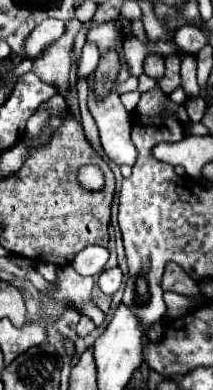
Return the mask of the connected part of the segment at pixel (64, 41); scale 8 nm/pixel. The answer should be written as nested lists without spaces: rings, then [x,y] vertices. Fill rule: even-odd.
[[[72,20],[68,24],[66,32],[62,34],[62,38],[58,42],[54,42],[50,48],[46,48],[38,60],[34,60],[34,74],[40,76],[44,82],[54,84],[58,88],[58,92],[64,96],[70,90],[70,82],[68,82],[70,68],[72,68],[70,48],[72,48],[72,42],[74,42],[78,30],[80,30],[80,22]]]

